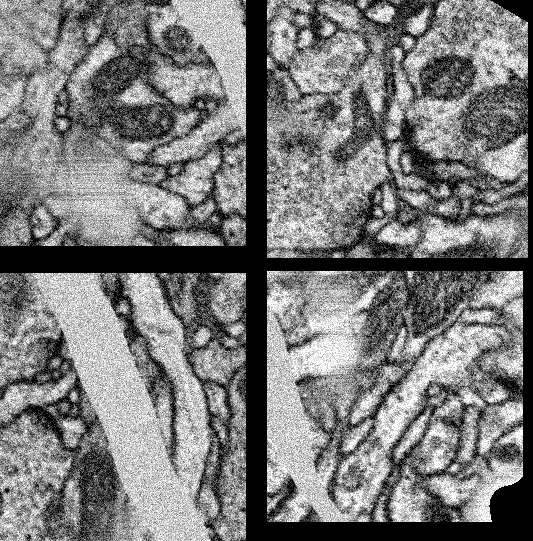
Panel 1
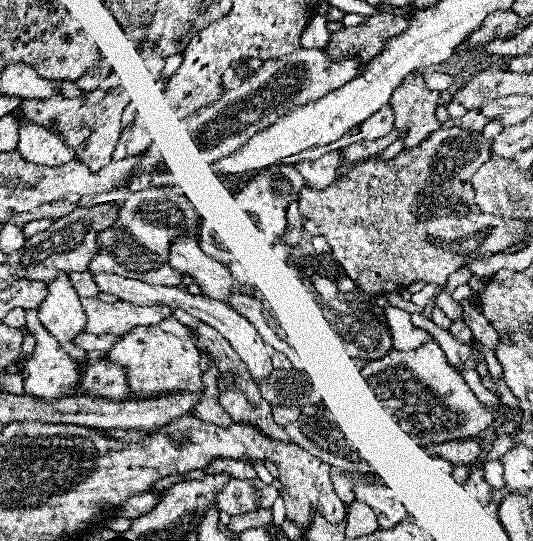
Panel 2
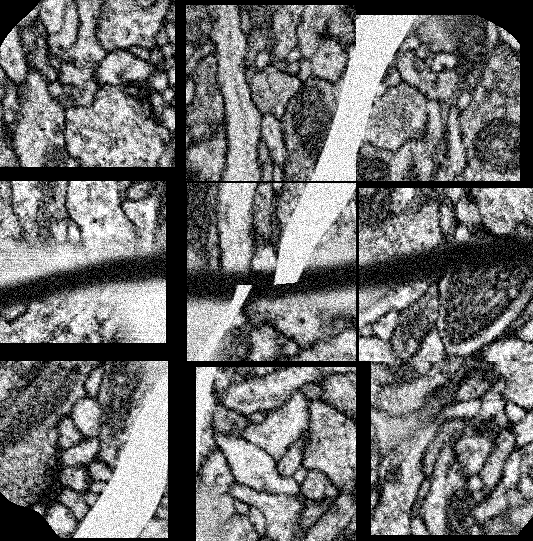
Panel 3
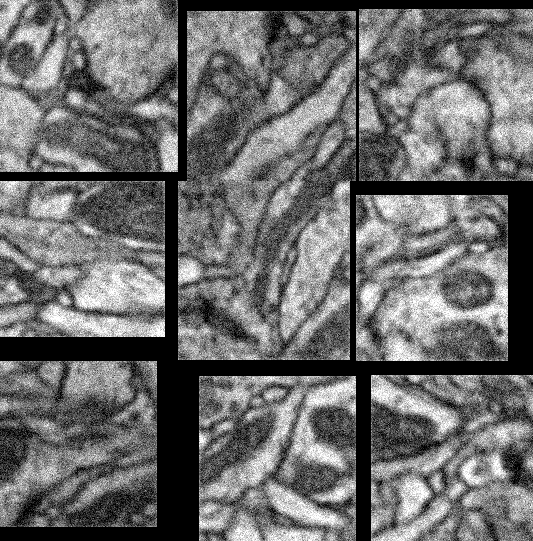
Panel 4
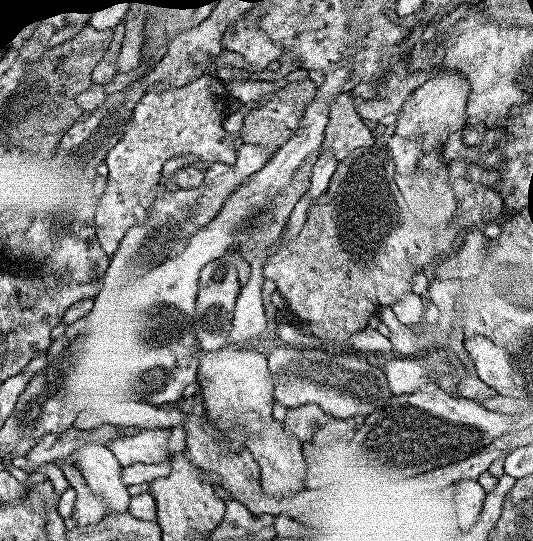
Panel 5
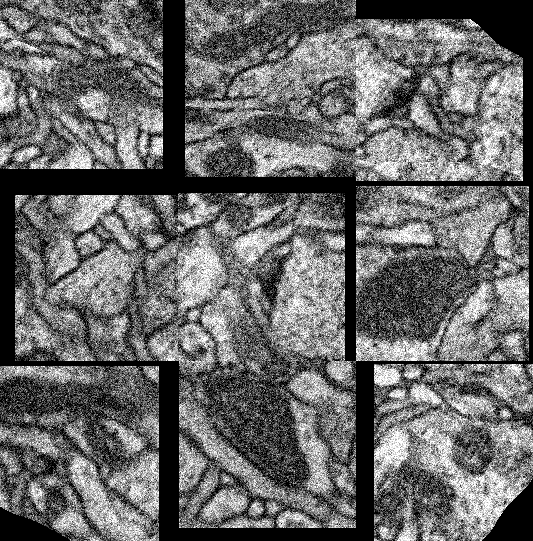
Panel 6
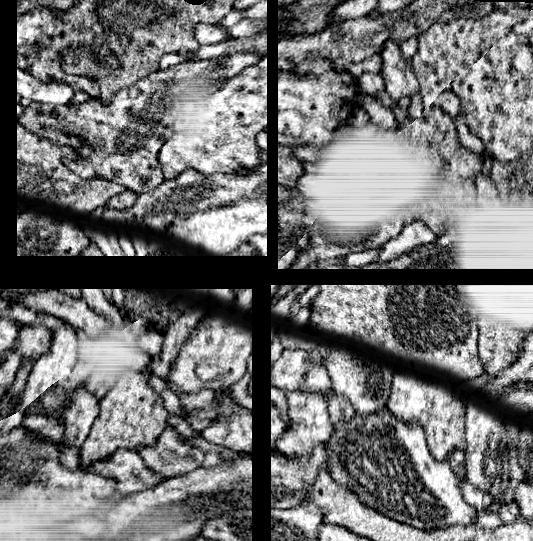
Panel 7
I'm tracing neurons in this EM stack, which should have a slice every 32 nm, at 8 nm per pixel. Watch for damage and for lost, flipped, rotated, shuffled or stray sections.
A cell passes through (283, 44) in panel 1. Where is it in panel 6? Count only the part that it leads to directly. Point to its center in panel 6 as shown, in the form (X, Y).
(477, 308)

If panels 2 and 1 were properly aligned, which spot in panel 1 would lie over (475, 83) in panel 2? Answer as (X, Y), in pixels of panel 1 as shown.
(216, 310)

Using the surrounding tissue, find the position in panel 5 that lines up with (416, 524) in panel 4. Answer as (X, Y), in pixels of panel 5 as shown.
(478, 523)

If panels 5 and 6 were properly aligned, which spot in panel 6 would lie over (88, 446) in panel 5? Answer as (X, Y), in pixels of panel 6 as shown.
(86, 144)

